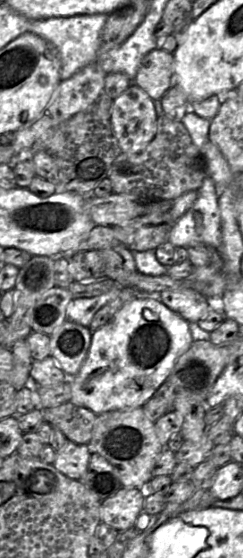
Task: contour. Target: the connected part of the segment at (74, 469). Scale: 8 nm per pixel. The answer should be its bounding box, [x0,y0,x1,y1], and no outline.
[54,441,91,480]

